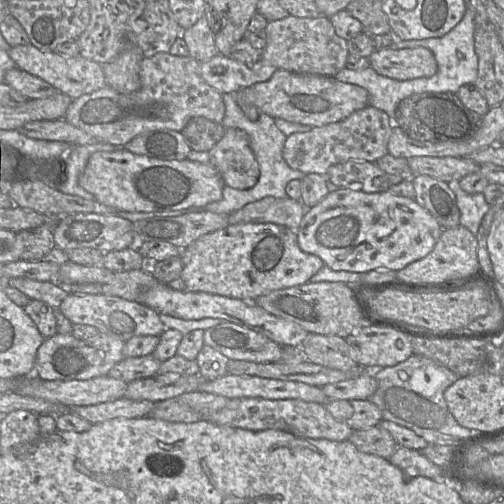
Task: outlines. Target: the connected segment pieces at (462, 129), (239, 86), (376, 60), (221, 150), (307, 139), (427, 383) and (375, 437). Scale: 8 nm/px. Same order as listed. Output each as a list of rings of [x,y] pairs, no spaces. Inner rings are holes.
[[[424,92],[413,94],[399,102],[394,125],[399,126],[410,138],[429,142],[464,142],[479,130],[483,116],[469,110],[456,93]]]
[[[216,55],[201,63],[203,79],[222,94],[236,93],[256,83],[268,81],[276,70],[262,58],[252,67],[223,55]]]
[[[387,47],[375,50],[368,59],[378,74],[399,81],[431,77],[438,70],[434,54],[424,47]]]
[[[226,129],[223,138],[208,153],[209,163],[219,172],[225,185],[247,190],[258,182],[259,165],[244,131]]]
[[[371,105],[355,111],[349,117],[328,125],[313,127],[310,131],[287,136],[283,158],[288,166],[304,174],[327,175],[333,165],[349,160],[365,160],[376,163],[388,154],[388,141],[393,128],[391,118]]]
[[[413,354],[395,366],[367,370],[374,371],[378,381],[377,390],[368,400],[380,409],[383,420],[411,429],[428,444],[445,446],[453,446],[477,431],[458,424],[447,406],[445,390],[463,378],[448,368],[429,358]]]
[[[379,425],[354,430],[347,440],[359,451],[385,459],[388,459],[398,447],[391,434]]]

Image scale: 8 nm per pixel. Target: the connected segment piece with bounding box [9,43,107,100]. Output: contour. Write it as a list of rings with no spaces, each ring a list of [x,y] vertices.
[[[29,43],[28,45],[11,47],[9,56],[14,61],[16,68],[44,80],[73,100],[107,86],[102,65],[80,55],[63,57],[53,51],[39,50]]]

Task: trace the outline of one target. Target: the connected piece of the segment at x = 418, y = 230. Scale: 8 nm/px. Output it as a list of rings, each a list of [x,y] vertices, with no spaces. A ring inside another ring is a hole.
[[[338,188],[307,209],[296,230],[298,245],[322,259],[335,271],[355,273],[371,270],[399,271],[427,256],[443,228],[415,199],[397,196],[390,190],[365,193],[358,188]]]

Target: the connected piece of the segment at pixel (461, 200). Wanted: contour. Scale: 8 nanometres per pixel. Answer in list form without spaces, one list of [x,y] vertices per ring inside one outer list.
[[[458,180],[448,182],[448,186],[456,197],[456,203],[460,211],[460,224],[476,235],[483,217],[490,208],[484,194],[465,192],[460,187]]]

